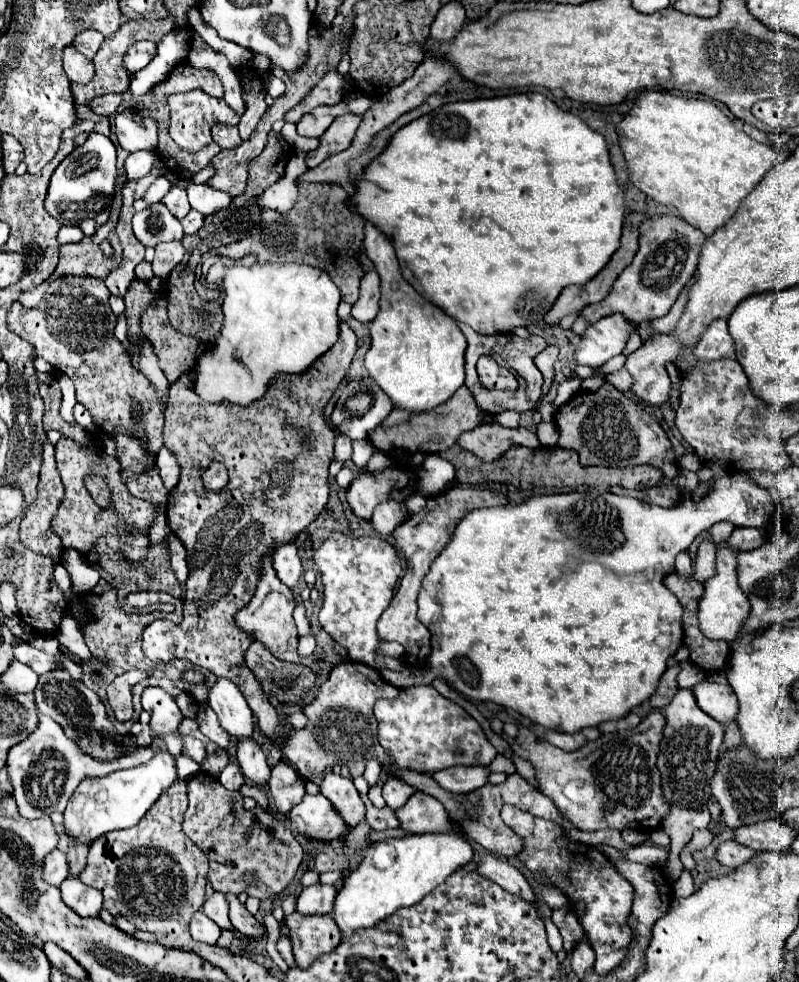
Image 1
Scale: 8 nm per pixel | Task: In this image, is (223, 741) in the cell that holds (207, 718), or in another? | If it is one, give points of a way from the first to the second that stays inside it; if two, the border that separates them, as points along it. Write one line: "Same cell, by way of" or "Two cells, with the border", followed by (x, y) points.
Same cell, by way of (213, 731)

